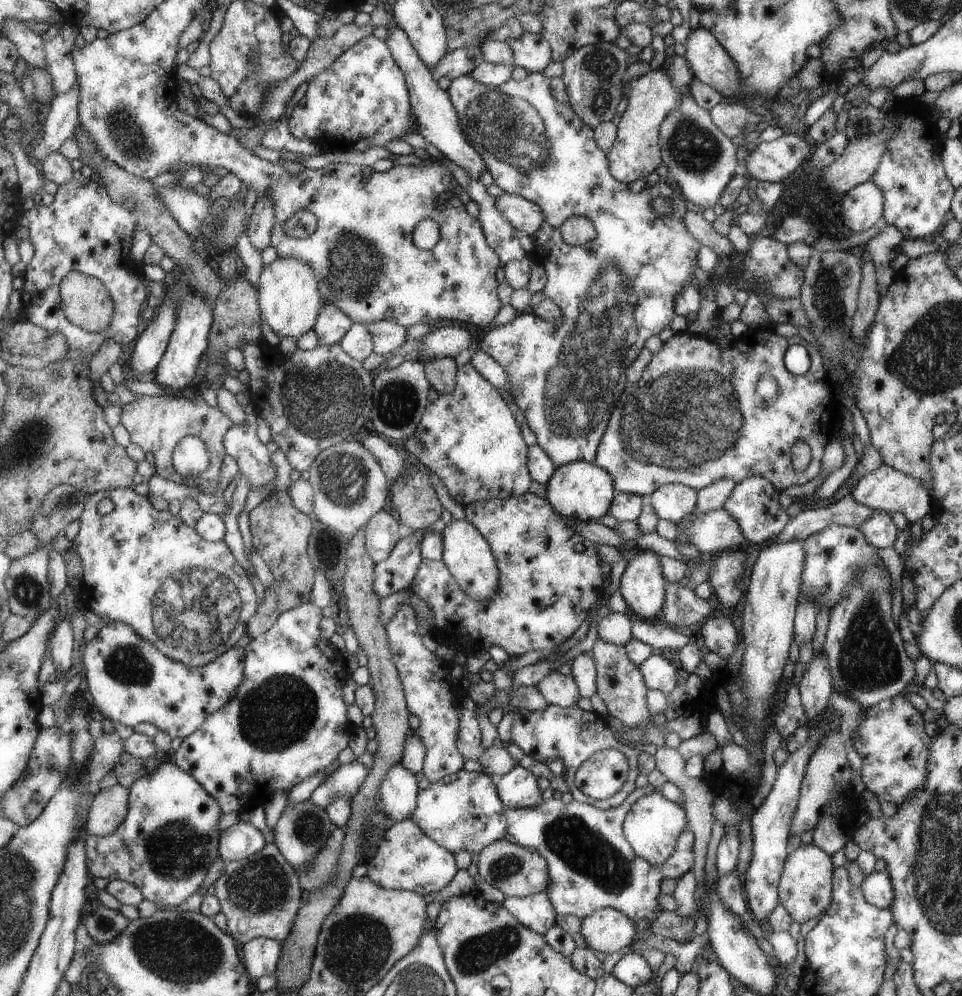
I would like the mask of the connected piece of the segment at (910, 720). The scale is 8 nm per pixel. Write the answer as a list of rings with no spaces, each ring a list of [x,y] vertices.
[[[899,693],[894,697],[880,700],[877,704],[863,709],[864,717],[852,734],[851,744],[861,758],[860,778],[864,788],[881,802],[890,802],[898,807],[907,795],[918,791],[925,786],[927,760],[931,738],[923,732],[923,718],[913,706],[905,699],[906,693]]]

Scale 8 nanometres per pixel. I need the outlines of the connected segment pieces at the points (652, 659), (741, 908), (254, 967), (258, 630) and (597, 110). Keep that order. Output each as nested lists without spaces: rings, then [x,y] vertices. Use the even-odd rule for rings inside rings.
[[[650,654],[639,666],[642,669],[643,680],[648,689],[658,690],[666,695],[675,684],[675,670],[671,664],[659,654]]]
[[[737,872],[727,873],[718,877],[715,891],[723,906],[732,913],[737,916],[746,916],[749,913],[743,877]]]
[[[255,937],[242,944],[241,956],[253,979],[273,974],[281,955],[281,944],[273,939]]]
[[[275,491],[265,497],[248,512],[248,525],[252,547],[265,562],[273,577],[254,614],[246,620],[246,634],[254,639],[269,630],[282,612],[309,600],[314,566],[306,553],[308,536],[311,534],[311,520],[294,507],[289,492]]]
[[[601,41],[573,51],[562,62],[561,80],[568,96],[568,103],[583,124],[594,129],[601,122],[611,120],[615,106],[621,98],[621,74],[627,68],[627,53],[614,43]]]

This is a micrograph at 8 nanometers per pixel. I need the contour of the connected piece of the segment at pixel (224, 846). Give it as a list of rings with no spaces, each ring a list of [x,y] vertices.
[[[238,821],[219,835],[218,856],[226,864],[247,858],[266,846],[263,835],[254,826]]]

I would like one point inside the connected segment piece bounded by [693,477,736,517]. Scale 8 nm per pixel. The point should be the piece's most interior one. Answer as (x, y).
(713, 496)

